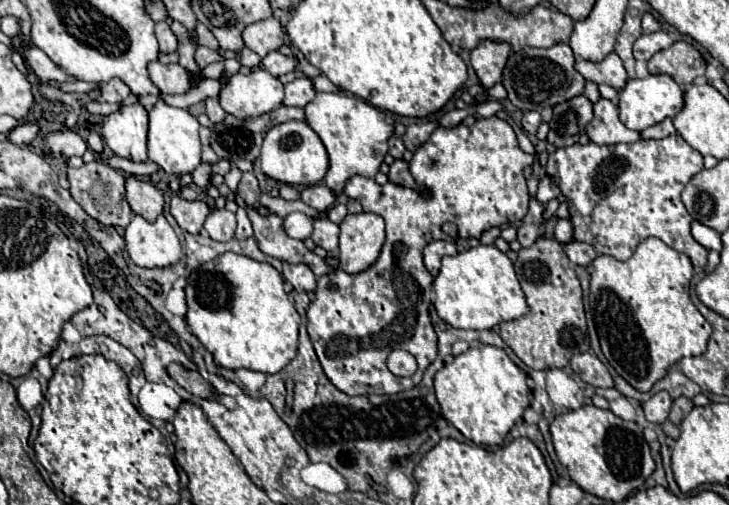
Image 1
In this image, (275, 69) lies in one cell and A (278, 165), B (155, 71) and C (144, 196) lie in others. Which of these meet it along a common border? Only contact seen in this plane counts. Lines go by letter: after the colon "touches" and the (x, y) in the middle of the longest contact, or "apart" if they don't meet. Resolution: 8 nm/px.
A: apart
B: apart
C: apart

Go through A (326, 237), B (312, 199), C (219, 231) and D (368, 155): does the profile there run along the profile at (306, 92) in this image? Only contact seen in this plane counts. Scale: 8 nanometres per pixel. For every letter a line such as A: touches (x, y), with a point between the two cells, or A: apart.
A: apart
B: apart
C: apart
D: touches (310, 100)

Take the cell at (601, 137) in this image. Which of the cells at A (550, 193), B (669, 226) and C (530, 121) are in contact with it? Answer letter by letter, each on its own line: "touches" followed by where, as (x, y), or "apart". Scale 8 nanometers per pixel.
A: apart
B: touches (615, 143)
C: apart

